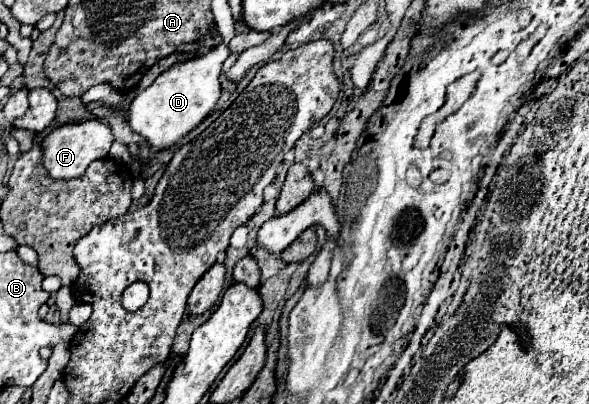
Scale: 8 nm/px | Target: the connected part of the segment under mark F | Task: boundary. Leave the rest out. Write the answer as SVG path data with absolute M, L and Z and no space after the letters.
M86 120L86 122L80 122L80 124L56 126L46 134L46 138L42 142L44 168L56 180L58 178L62 178L62 180L78 178L86 172L90 162L102 160L102 158L108 156L112 142L114 142L114 134L112 134L108 122L104 122L104 120Z

